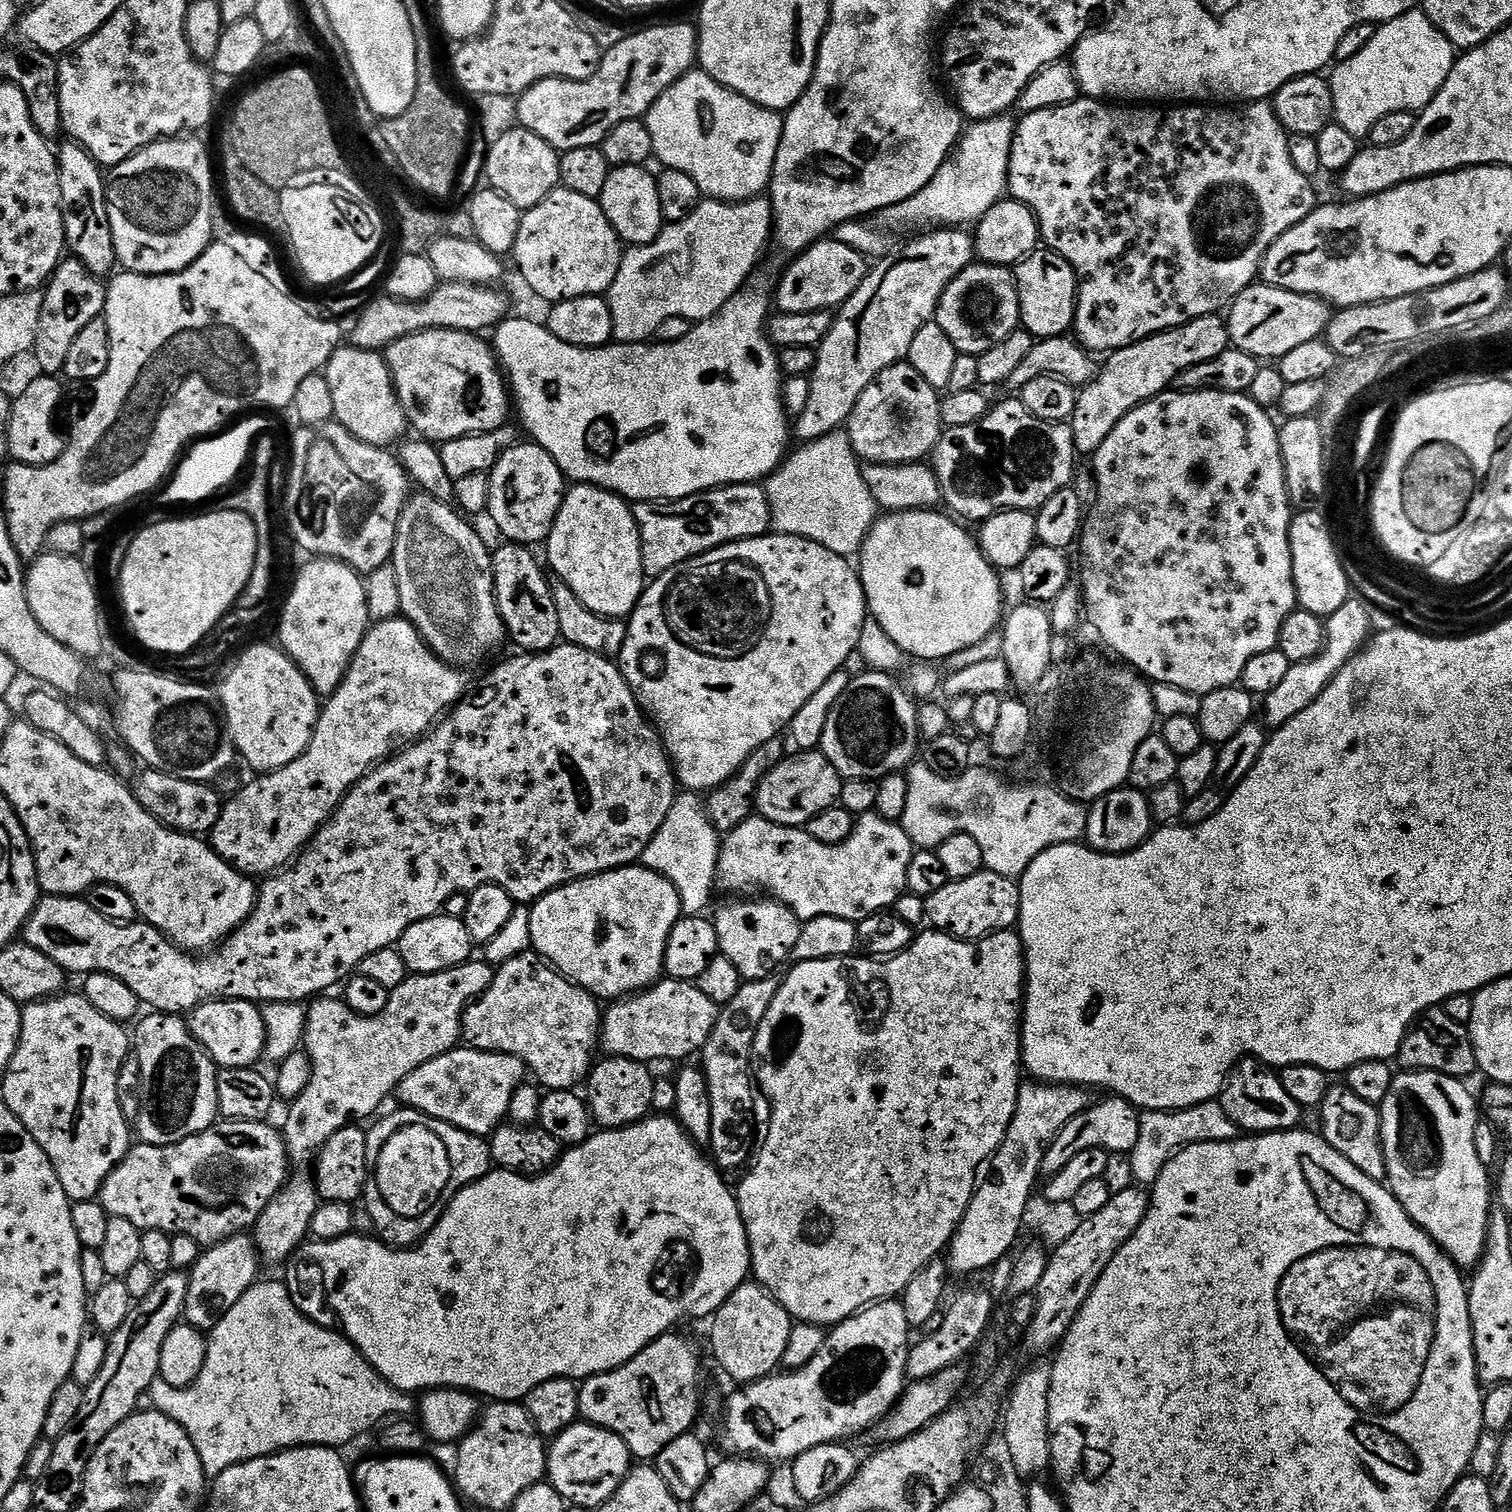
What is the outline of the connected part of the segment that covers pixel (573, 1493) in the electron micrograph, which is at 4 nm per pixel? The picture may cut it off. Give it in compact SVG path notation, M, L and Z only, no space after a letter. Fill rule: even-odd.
M577 1422L569 1426L562 1434L547 1445L548 1471L547 1483L569 1505L582 1508L599 1509L605 1501L622 1486L634 1467L632 1451L614 1434L605 1428L593 1424Z

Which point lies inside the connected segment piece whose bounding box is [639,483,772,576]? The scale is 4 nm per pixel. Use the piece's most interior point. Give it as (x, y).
(739, 511)

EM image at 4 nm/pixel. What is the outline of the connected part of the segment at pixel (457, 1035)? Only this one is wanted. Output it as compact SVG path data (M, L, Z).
M480 958L467 960L465 964L446 972L425 976L409 975L402 986L389 991L386 1010L382 1010L382 1014L377 1016L359 1016L340 998L313 999L307 1007L302 1041L303 1051L312 1063L312 1077L301 1096L291 1101L289 1108L292 1109L284 1120L284 1128L282 1127L289 1161L293 1165L308 1164L311 1160L313 1163L324 1143L335 1132L353 1123L352 1116L375 1117L381 1111L380 1103L395 1093L406 1074L457 1047L462 1040L464 1009L488 989L493 975L493 965Z

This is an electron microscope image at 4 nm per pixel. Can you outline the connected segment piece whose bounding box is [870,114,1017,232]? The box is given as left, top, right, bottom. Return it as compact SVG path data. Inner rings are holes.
M1005 114L971 123L957 143L955 154L945 160L926 187L901 203L875 213L871 225L890 232L892 228L916 224L958 228L979 223L1007 191L1009 154L1017 125L1010 117Z

